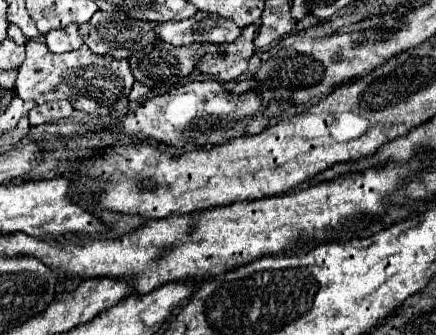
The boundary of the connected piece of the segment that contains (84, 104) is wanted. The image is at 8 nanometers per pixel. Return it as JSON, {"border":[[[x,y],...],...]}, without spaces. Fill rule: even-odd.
{"border":[[[26,42],[26,60],[16,78],[16,92],[22,100],[44,104],[46,100],[68,100],[76,110],[88,114],[122,112],[128,106],[128,94],[134,84],[134,74],[126,60],[116,60],[110,54],[94,54],[86,44],[66,54],[52,54],[44,42]]]}

